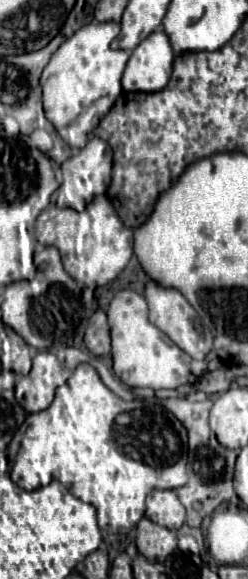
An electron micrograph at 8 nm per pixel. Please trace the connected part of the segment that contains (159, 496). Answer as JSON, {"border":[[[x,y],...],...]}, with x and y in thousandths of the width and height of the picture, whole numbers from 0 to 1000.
{"border":[[[617,846],[593,857],[593,895],[714,919],[746,902],[746,877],[706,846]]]}

